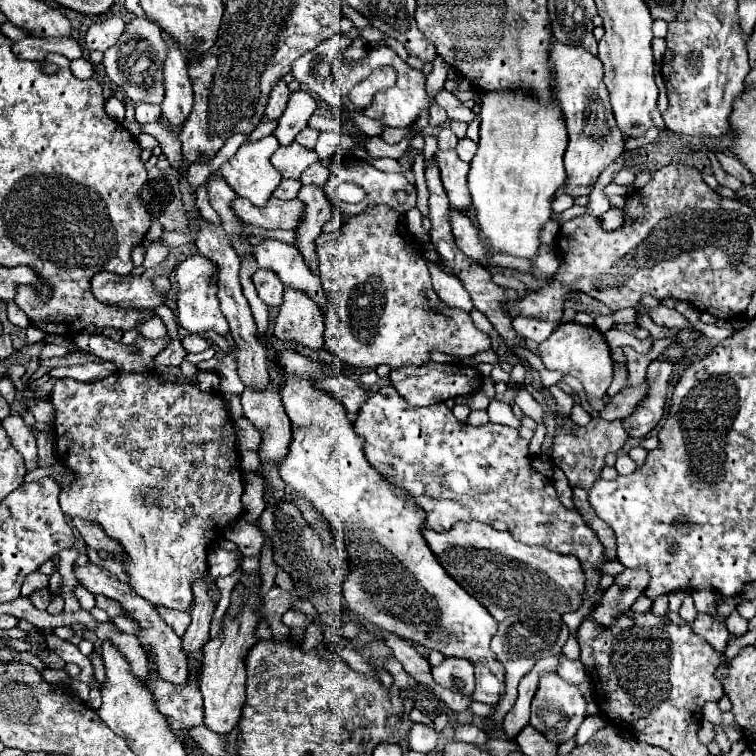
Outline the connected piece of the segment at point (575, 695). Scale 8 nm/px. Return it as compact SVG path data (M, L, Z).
M543 672L535 698L531 702L531 726L535 726L539 732L543 732L549 740L569 740L577 734L583 714L585 714L587 702L581 696L579 686L565 682L557 672Z

